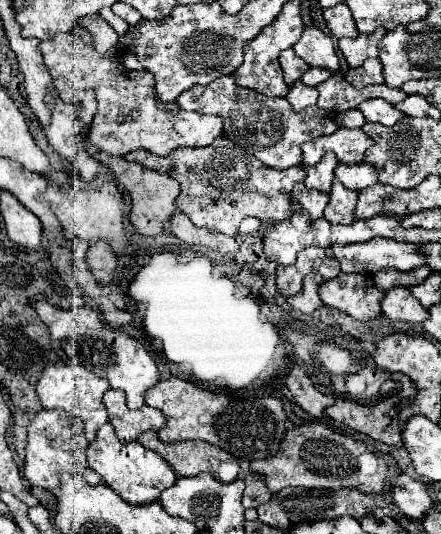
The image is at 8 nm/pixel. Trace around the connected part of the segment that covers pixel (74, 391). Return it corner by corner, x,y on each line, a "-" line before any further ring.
61,363
61,365
45,367
45,371
39,379
39,385
37,385
37,395
45,409
63,409
71,417
81,419
85,425
85,437
89,443
93,443
97,439
99,427
103,423
109,423
109,413
107,413
107,407
103,405
103,395
109,389
111,389
111,385
107,383
107,379
97,377
95,373
87,371
85,367

